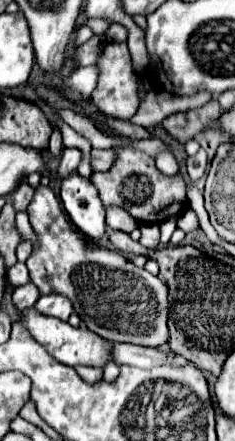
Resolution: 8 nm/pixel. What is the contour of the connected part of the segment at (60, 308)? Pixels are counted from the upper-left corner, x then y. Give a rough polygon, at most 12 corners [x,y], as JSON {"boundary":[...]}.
{"boundary":[[59,293],[41,295],[41,313],[67,321],[73,305]]}

